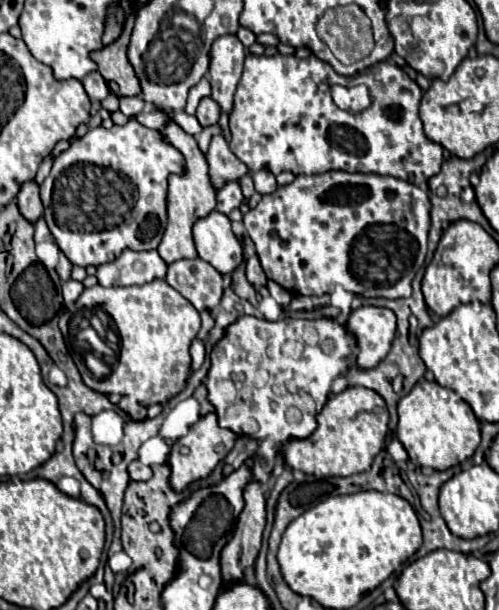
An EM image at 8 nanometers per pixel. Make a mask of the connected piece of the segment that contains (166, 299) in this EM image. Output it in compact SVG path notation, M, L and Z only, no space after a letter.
M157 279L147 285L130 287L95 285L95 287L83 291L83 295L77 299L75 307L77 309L103 307L111 315L111 319L115 321L117 333L119 333L119 361L111 365L111 373L105 375L101 379L101 383L87 383L91 389L95 389L99 393L107 393L107 395L119 393L119 395L135 397L145 407L153 405L153 403L165 403L167 399L171 399L179 391L183 391L187 377L189 377L189 367L191 367L189 345L195 339L195 335L201 327L201 321L199 321L197 309L179 291L175 291L171 285L167 285L167 281Z

